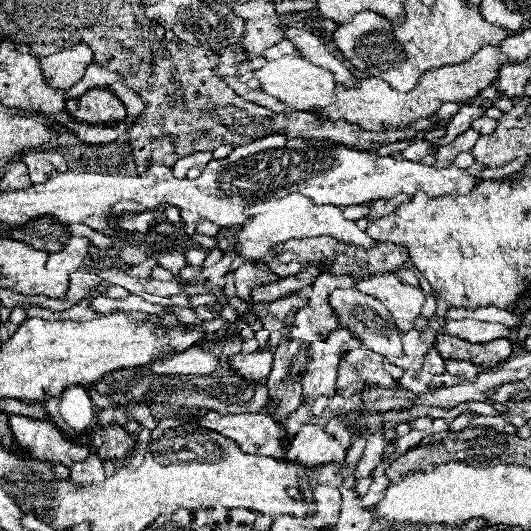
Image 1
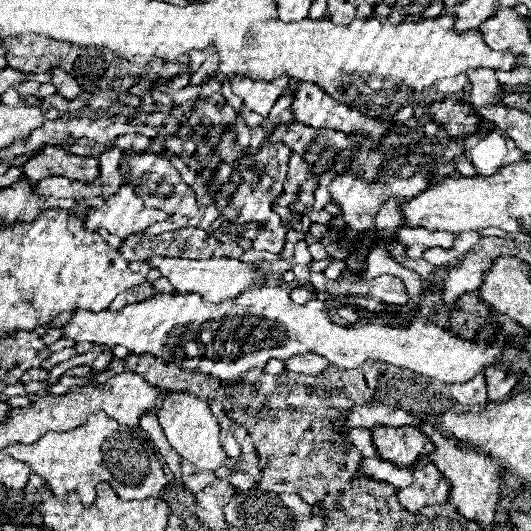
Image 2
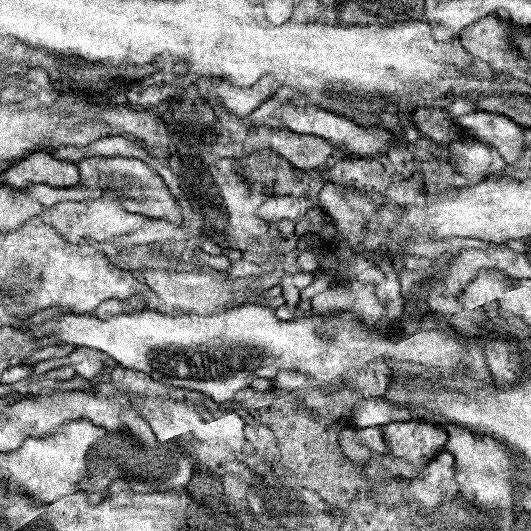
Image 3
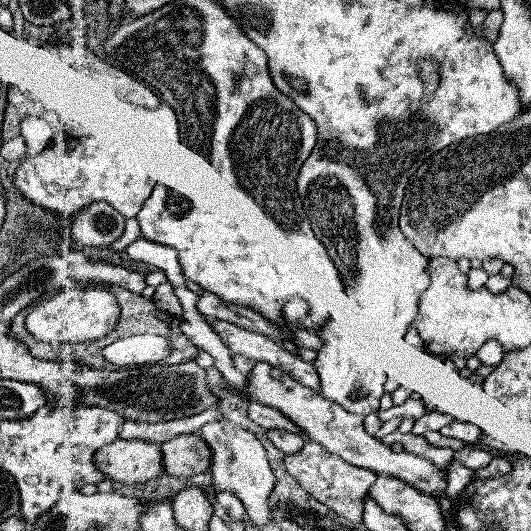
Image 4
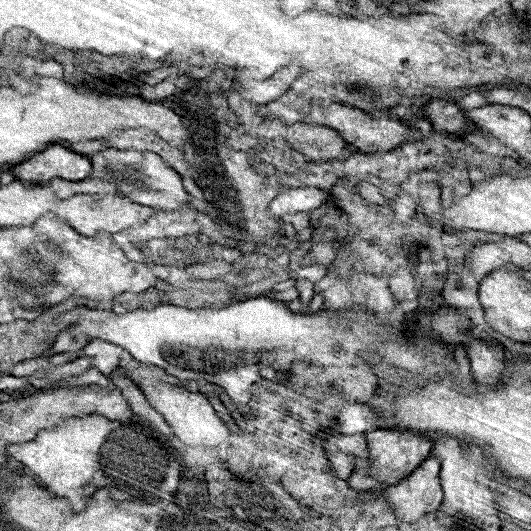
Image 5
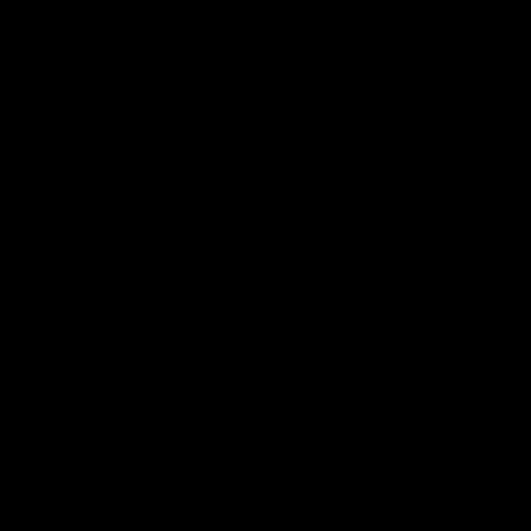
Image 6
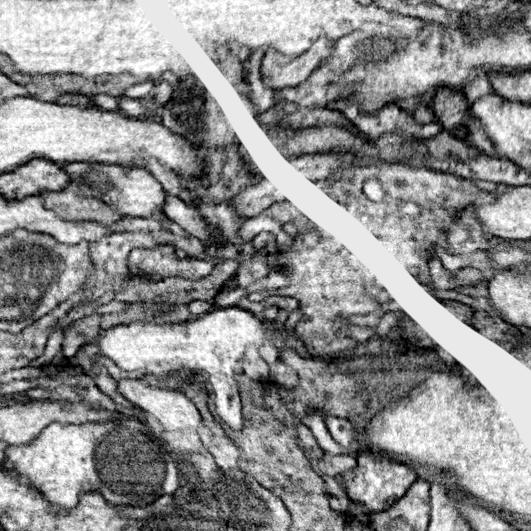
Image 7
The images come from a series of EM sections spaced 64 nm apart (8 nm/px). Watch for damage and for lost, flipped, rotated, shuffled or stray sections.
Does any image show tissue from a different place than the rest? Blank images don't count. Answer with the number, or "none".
4

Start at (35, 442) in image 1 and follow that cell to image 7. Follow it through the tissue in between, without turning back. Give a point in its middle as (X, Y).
(517, 133)

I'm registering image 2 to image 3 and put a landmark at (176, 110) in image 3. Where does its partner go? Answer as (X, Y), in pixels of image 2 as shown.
(199, 109)

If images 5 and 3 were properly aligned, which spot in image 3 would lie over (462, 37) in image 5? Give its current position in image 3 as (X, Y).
(448, 44)

